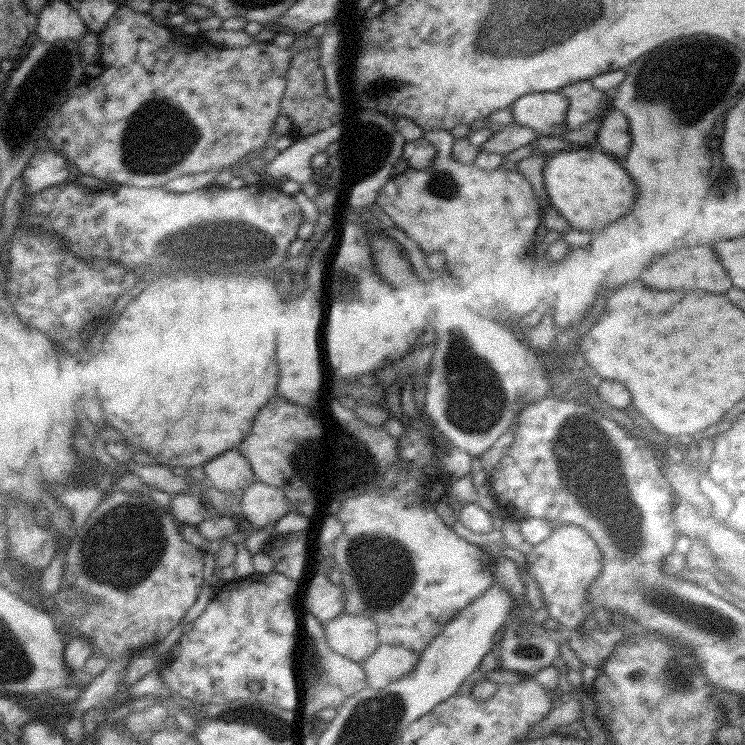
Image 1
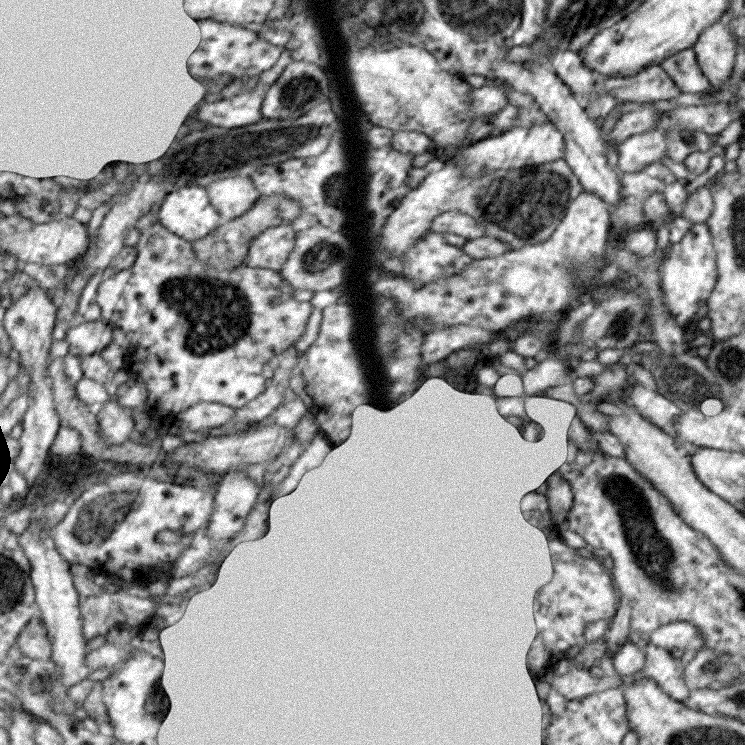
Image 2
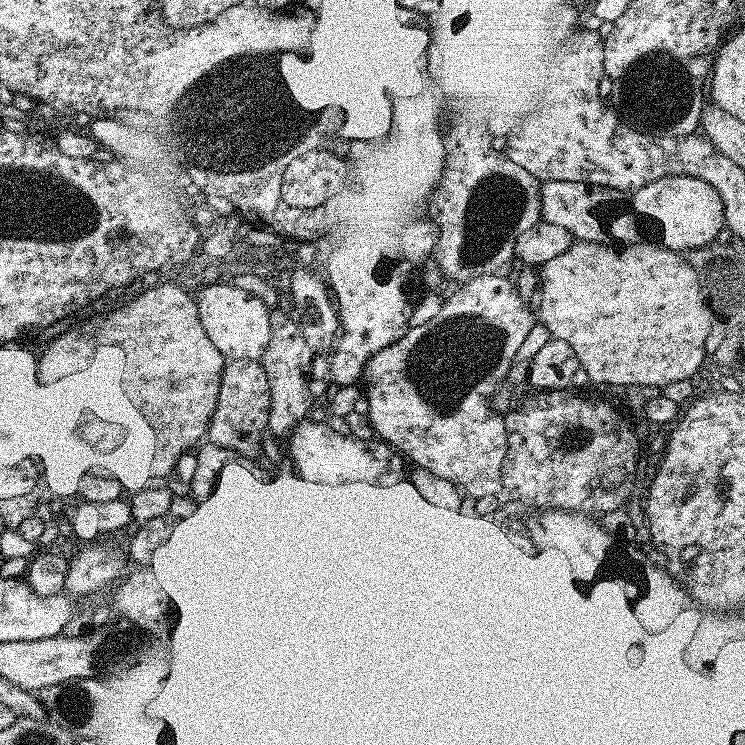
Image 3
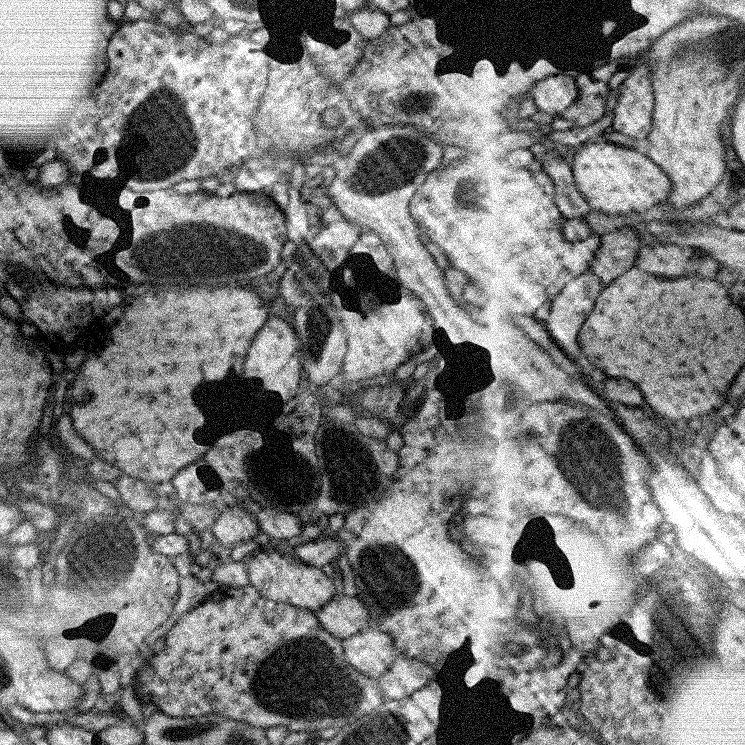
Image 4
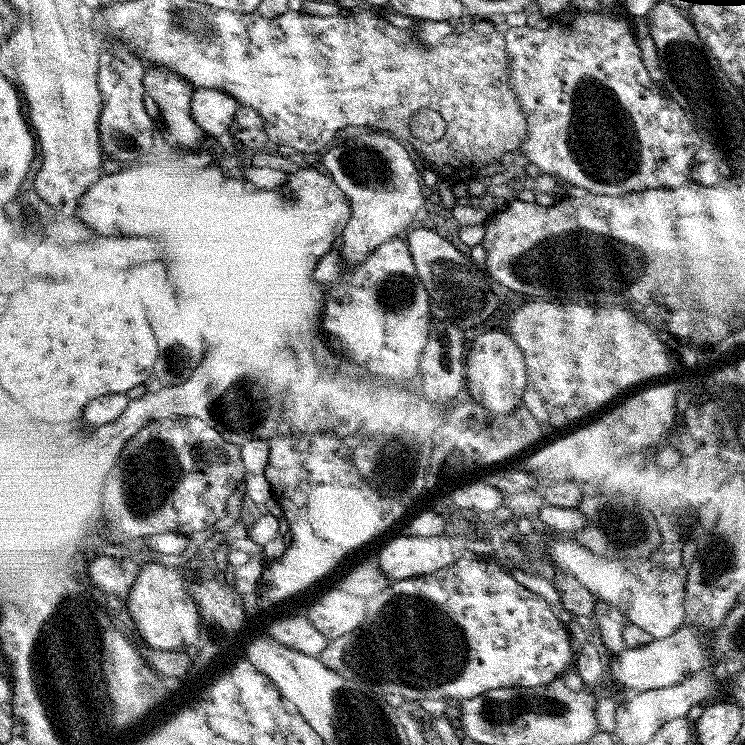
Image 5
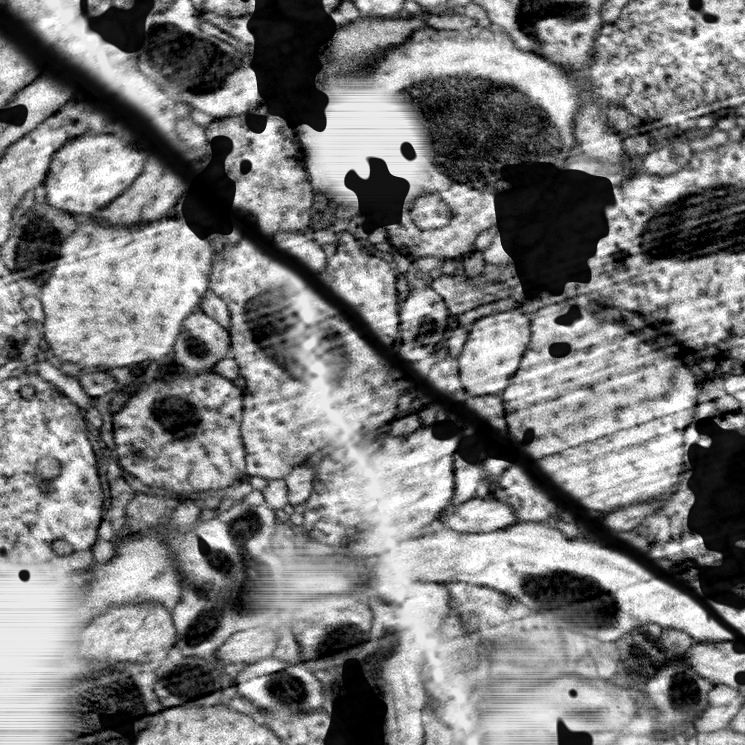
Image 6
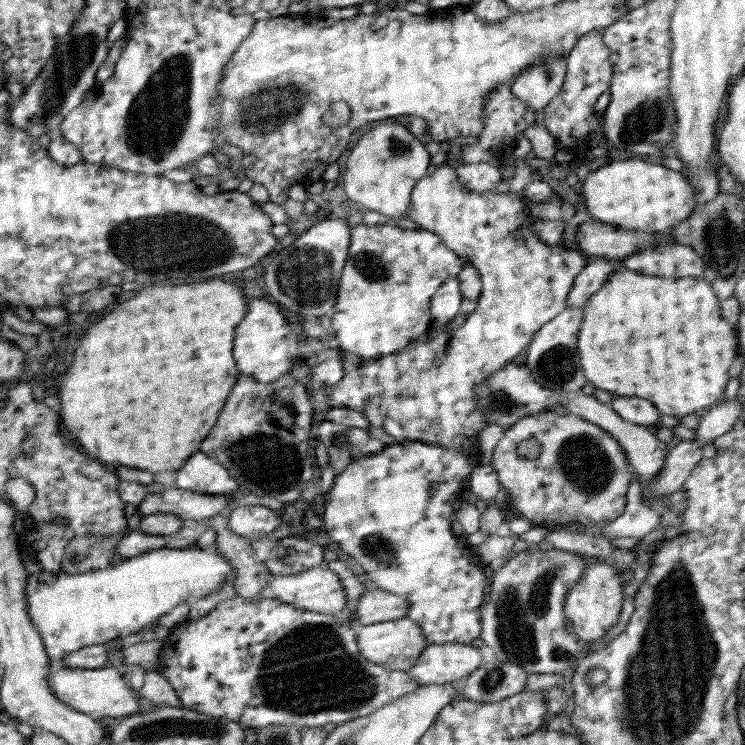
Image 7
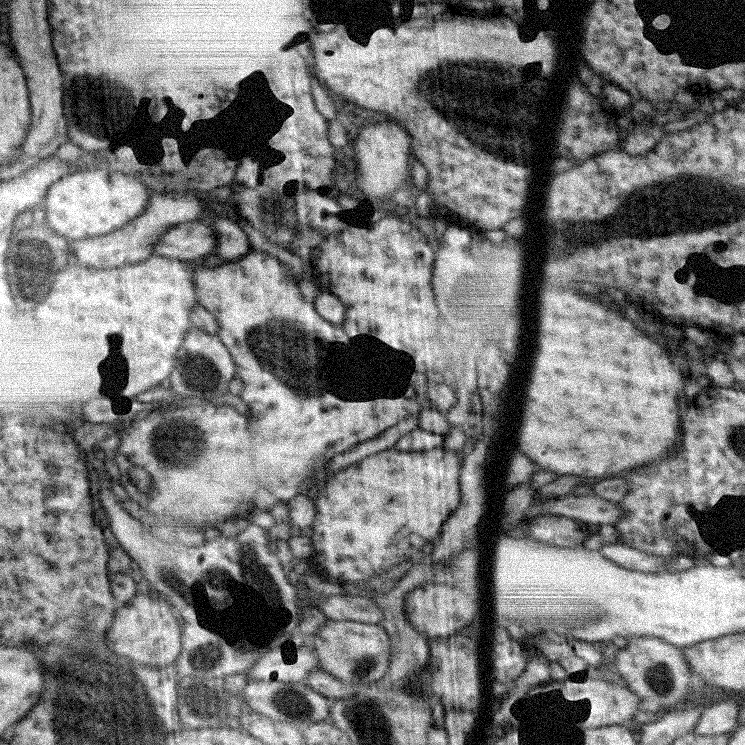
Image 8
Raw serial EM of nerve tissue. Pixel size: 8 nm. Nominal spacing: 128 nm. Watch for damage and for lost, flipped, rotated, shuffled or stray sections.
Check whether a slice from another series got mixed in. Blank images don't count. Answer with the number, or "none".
2

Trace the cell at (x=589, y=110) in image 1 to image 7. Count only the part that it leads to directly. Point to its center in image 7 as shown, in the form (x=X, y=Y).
(x=572, y=118)

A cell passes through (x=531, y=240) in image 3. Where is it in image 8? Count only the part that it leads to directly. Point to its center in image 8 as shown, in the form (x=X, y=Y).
(x=192, y=239)

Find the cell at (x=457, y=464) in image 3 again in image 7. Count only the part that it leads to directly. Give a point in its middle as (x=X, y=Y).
(x=425, y=393)

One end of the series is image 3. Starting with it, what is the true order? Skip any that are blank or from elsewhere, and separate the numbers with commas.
3, 6, 8, 7, 5, 4, 1

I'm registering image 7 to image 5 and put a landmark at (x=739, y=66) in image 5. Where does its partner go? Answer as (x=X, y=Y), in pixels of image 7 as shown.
(x=22, y=53)

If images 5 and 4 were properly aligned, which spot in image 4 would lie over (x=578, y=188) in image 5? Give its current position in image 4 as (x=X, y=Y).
(x=184, y=183)

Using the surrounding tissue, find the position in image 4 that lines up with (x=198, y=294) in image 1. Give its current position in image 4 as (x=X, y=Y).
(x=191, y=300)

